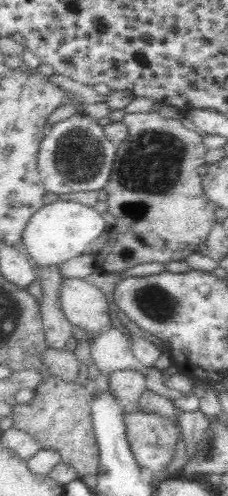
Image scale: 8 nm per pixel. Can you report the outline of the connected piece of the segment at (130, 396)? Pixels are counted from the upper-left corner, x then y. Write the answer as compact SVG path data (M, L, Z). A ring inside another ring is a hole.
M134 370L111 372L107 386L110 393L114 393L116 399L122 403L123 414L139 411L140 398L147 390L143 372L134 372Z

